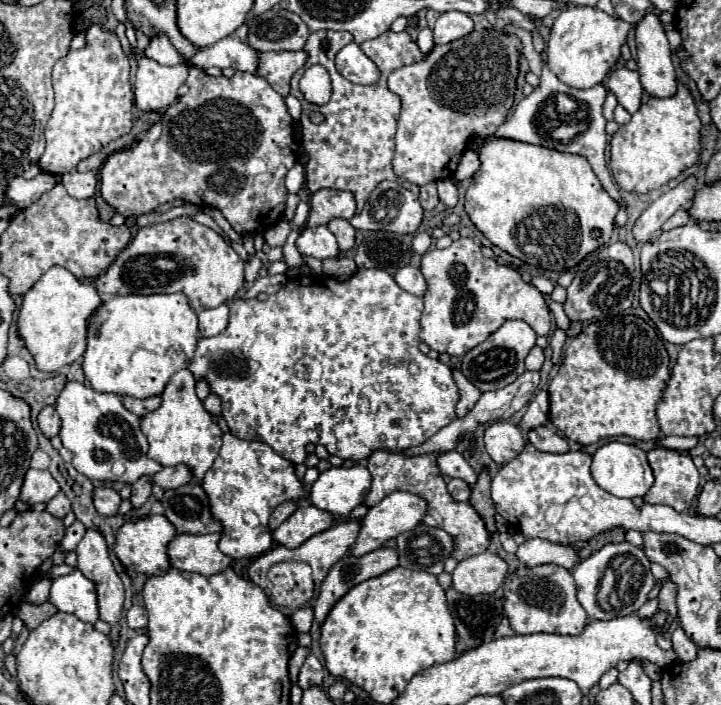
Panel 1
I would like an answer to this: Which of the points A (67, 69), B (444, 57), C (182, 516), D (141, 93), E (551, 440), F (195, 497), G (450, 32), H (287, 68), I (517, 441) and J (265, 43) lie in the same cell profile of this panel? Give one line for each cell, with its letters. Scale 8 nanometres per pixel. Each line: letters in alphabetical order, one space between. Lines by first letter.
A
B
C F
D
E
G
H
I
J

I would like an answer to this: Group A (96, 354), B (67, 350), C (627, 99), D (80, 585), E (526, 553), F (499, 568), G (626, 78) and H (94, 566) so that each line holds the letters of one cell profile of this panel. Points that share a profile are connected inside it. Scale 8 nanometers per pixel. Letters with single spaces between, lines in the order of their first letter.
A
B
C G
D
E
F
H

